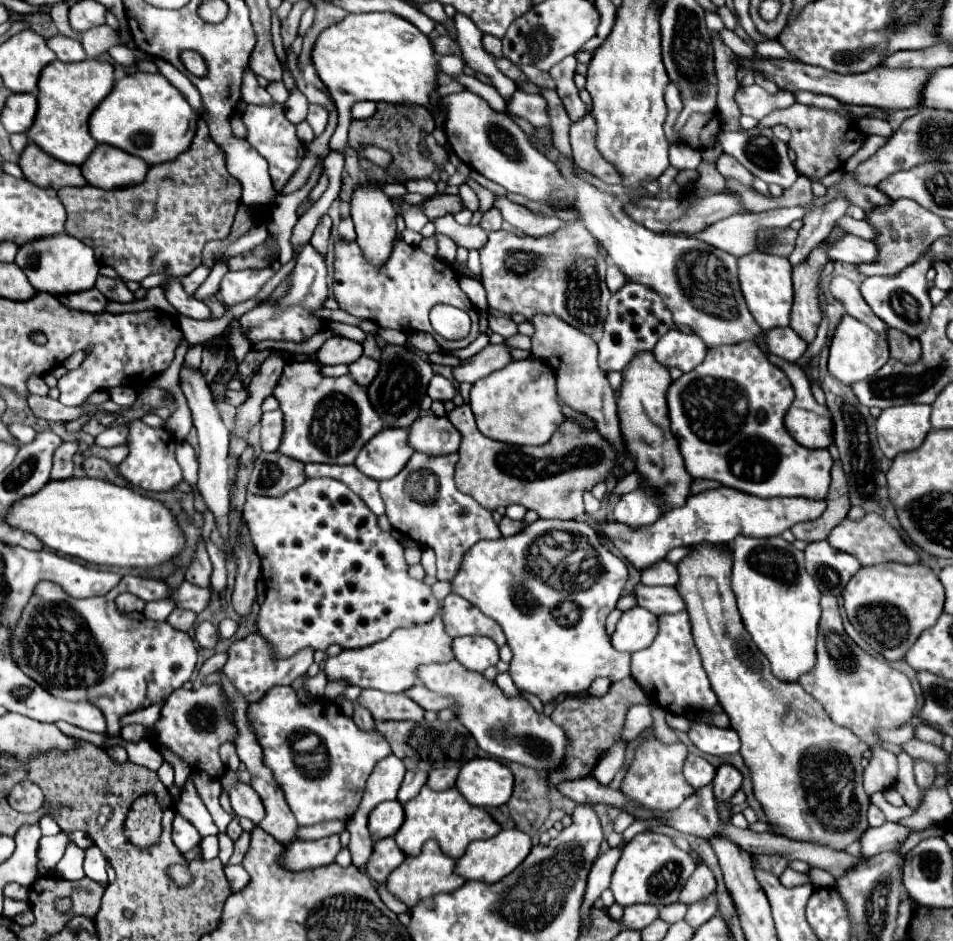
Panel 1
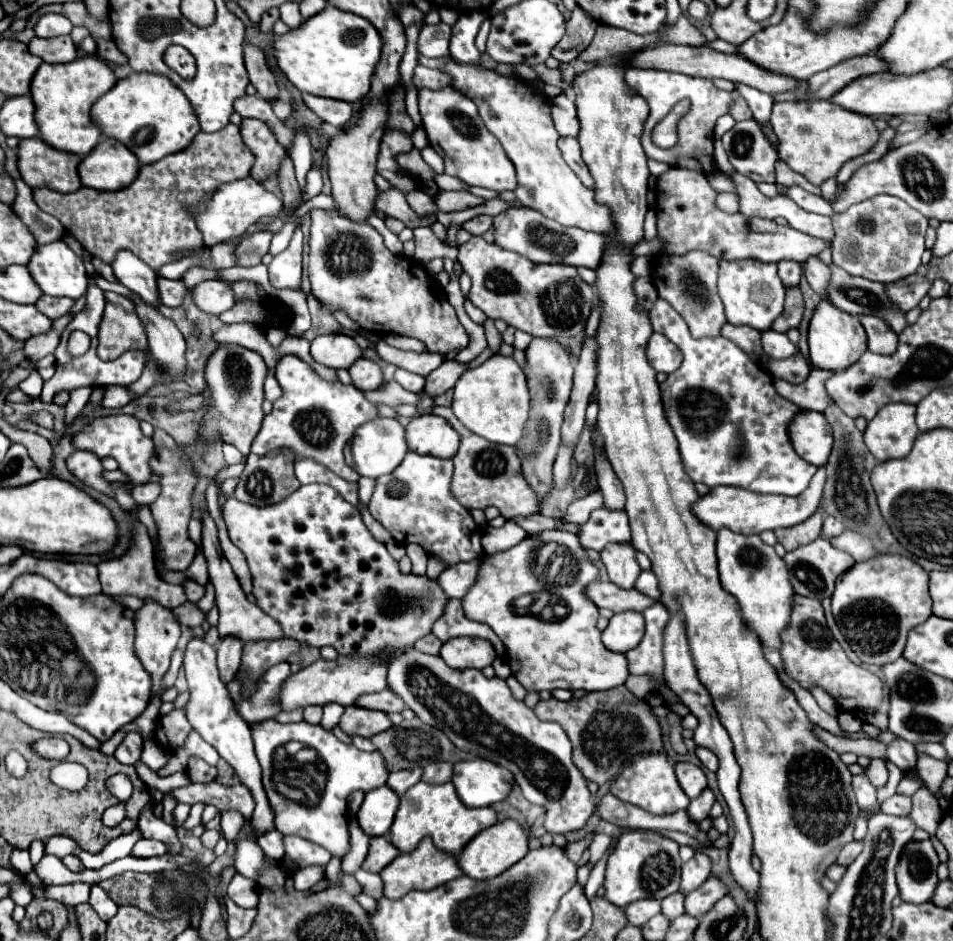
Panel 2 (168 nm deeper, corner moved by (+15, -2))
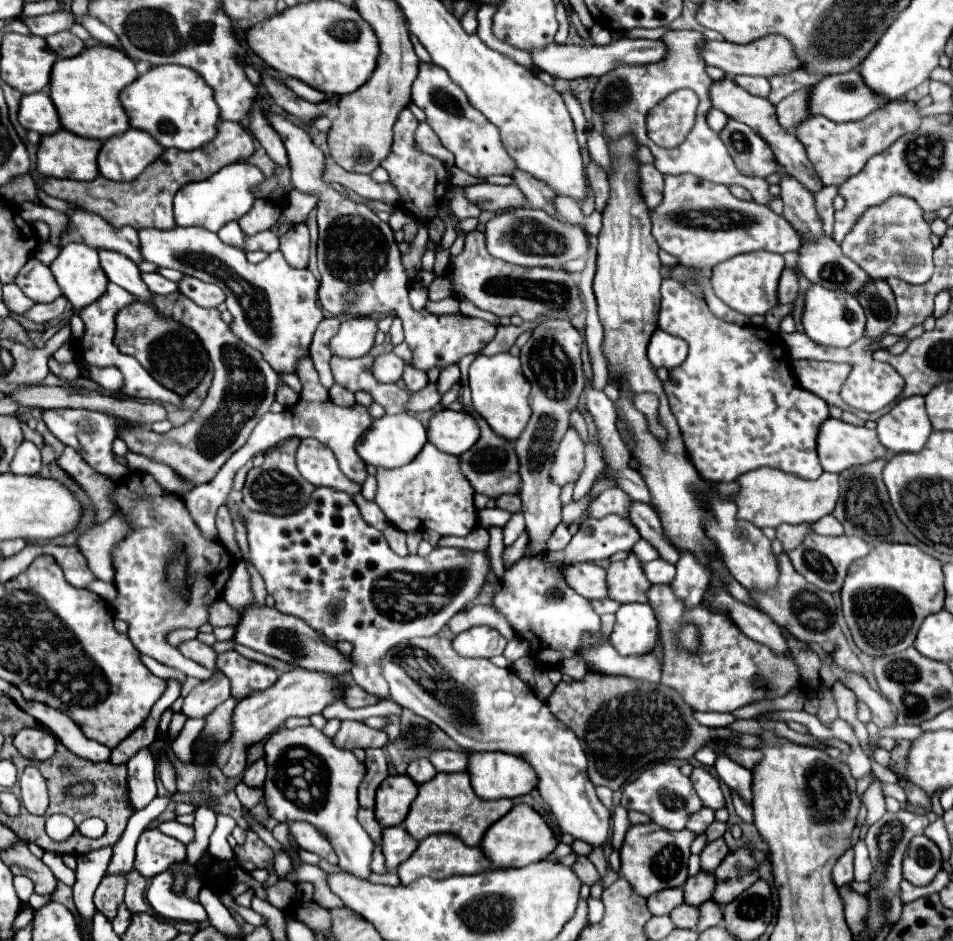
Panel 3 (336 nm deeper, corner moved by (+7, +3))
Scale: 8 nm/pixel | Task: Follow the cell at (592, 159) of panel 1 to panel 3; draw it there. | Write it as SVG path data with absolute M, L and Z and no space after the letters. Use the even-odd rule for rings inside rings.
M589 160L587 178L589 178L589 184L591 184L593 194L595 194L595 208L601 212L601 210L605 208L605 202L607 202L607 196L609 196L607 176L605 176L605 172L599 168L599 164L595 164L593 160Z

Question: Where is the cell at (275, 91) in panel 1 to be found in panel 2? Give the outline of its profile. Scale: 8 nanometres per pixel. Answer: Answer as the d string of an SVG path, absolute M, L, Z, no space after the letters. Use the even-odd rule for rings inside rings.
M275 99L275 101L271 101L271 107L273 107L275 115L277 115L281 121L287 121L287 119L291 117L291 103L281 101L281 99Z

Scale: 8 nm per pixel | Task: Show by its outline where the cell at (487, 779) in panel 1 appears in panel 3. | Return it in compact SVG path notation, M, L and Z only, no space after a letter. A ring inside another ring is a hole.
M473 752L469 756L467 772L471 776L473 790L477 792L477 796L481 796L485 800L517 798L517 796L529 794L537 784L537 776L535 776L533 768L527 762L523 762L517 756L503 754L503 752Z

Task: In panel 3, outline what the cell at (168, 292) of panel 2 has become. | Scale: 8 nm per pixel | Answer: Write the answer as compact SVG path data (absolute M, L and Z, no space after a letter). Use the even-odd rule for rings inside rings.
M153 272L153 274L141 274L141 278L145 280L145 284L149 286L149 290L153 294L173 294L179 290L179 286L167 278L163 278L161 274Z

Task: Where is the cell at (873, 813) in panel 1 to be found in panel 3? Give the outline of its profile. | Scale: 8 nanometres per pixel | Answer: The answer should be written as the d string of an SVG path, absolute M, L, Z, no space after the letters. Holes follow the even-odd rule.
M859 839L853 847L853 851L855 853L854 879L858 882L868 881L873 873L873 866L864 840Z

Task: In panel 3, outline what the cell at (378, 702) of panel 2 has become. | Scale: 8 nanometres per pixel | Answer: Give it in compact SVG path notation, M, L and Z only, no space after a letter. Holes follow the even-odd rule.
M347 684L345 692L343 692L343 702L349 708L363 708L363 706L371 706L377 704L381 700L377 700L377 696L369 696L369 692L365 692L363 688L355 686L355 684Z

